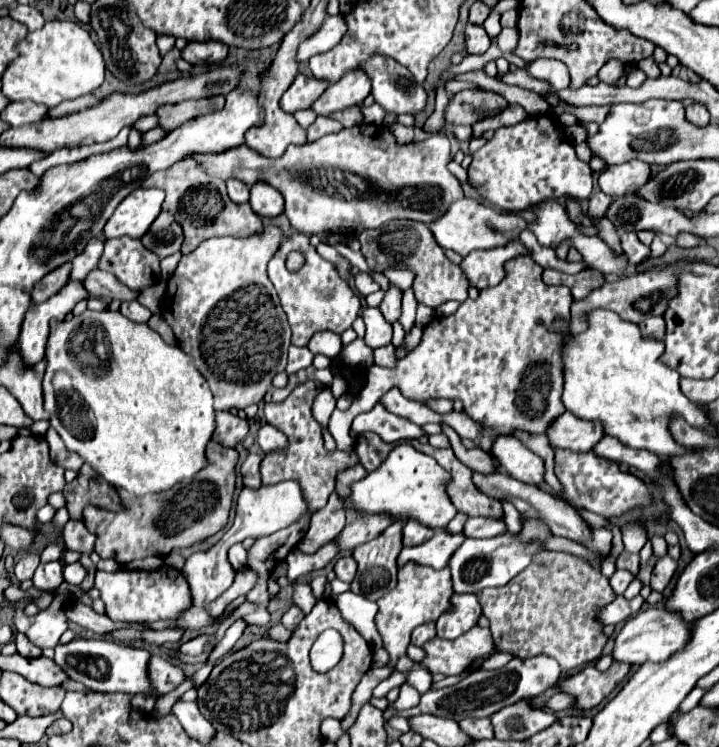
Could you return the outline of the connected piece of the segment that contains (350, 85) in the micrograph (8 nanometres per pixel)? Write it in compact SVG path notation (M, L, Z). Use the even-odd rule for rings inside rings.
M352 69L344 73L344 77L332 83L322 97L312 105L318 115L330 115L332 111L342 111L352 105L360 105L370 95L370 79L364 71Z

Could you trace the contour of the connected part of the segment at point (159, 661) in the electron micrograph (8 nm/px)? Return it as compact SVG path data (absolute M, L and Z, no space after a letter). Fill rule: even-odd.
M152 655L148 661L148 679L158 693L168 693L176 689L186 679L186 675L182 673L180 667L172 665L170 661Z

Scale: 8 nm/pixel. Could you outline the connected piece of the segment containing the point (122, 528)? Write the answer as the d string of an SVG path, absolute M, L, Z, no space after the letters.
M210 441L206 447L206 467L200 469L192 479L180 481L172 489L152 493L148 497L136 497L126 489L118 489L122 511L106 511L92 505L84 507L84 525L96 535L94 551L102 559L116 559L118 563L126 565L134 559L144 559L150 555L166 557L172 549L184 549L216 535L228 521L234 497L236 461L238 453L234 449Z

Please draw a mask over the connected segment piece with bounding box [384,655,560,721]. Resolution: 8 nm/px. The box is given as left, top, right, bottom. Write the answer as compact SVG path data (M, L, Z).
M536 655L532 659L512 659L508 665L504 665L498 671L486 671L478 669L464 677L460 683L452 687L444 687L438 691L428 691L422 695L420 703L408 711L396 711L396 709L386 709L384 711L384 721L390 721L392 717L416 717L416 715L436 715L436 717L448 717L454 721L460 721L464 717L490 717L492 713L500 711L502 707L514 705L522 699L532 699L538 697L540 693L548 691L556 681L560 679L560 665L548 657L548 655Z

